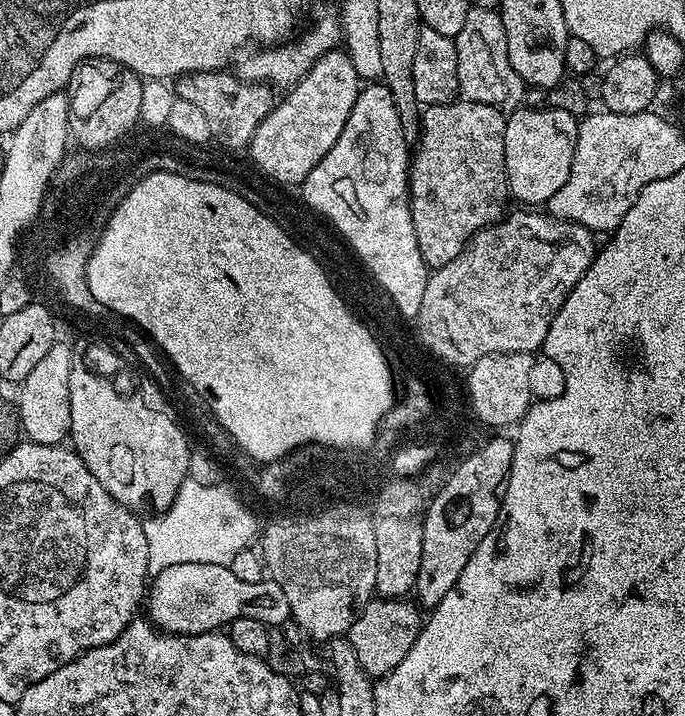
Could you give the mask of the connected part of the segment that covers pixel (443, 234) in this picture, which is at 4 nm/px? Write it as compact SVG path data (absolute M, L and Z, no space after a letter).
M463 98L450 104L430 104L423 109L420 118L420 139L415 145L414 155L411 157L408 169L408 205L412 211L414 230L418 234L418 250L422 250L422 258L428 263L429 269L435 270L446 266L448 262L454 262L454 258L458 258L458 254L462 254L462 250L470 243L476 233L481 232L483 228L488 228L491 224L500 223L509 211L510 193L508 191L508 175L504 165L505 119L505 113L501 112L499 108L486 106L485 104L475 104Z

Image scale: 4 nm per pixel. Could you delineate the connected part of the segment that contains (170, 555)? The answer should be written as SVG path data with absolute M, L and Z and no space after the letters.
M189 478L180 487L174 502L165 512L149 515L144 520L148 562L153 569L169 568L186 562L231 565L234 554L249 547L257 539L258 528L256 532L255 514L234 493L227 492L226 488L224 486L201 486L200 483Z

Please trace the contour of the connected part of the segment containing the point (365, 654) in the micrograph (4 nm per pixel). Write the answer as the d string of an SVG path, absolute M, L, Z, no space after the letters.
M373 598L361 610L360 616L352 624L347 634L348 641L358 652L358 662L369 678L379 678L392 672L410 654L410 646L418 638L422 627L422 612L415 603L407 604L407 599L385 600Z

